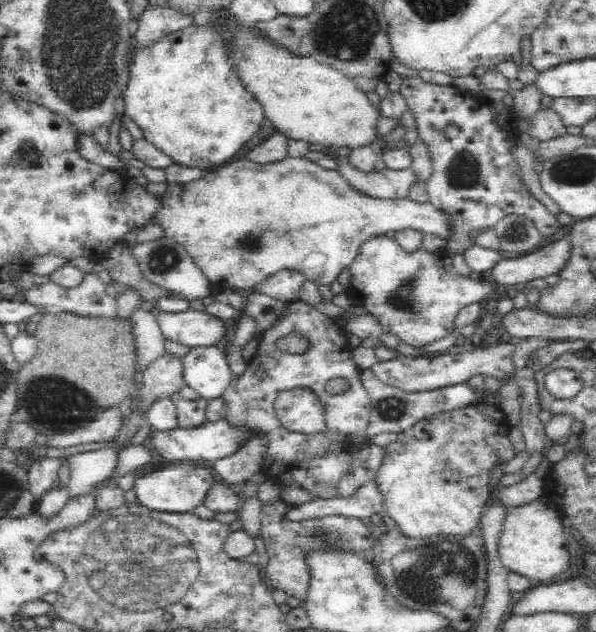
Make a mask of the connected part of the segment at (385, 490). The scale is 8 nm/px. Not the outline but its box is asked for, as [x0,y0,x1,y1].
[374,401,517,539]

